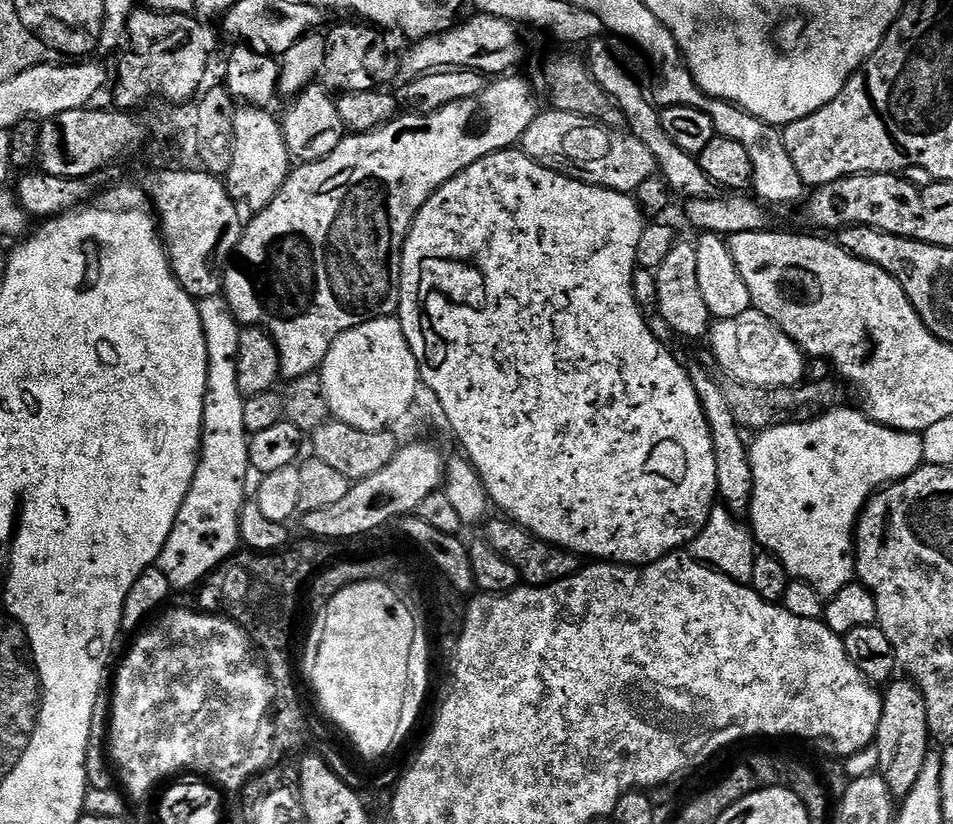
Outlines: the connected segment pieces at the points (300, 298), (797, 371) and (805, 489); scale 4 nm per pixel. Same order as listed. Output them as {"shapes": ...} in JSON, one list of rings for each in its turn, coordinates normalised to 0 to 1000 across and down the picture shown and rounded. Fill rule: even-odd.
{"shapes":[[[[533,90],[512,101],[516,102],[510,103],[509,107],[507,103],[487,121],[473,121],[470,126],[456,133],[432,133],[427,137],[429,141],[412,140],[410,144],[400,150],[398,155],[390,157],[389,160],[362,164],[361,171],[342,192],[331,194],[328,199],[315,199],[307,203],[296,231],[292,231],[288,245],[283,245],[283,250],[279,250],[279,255],[268,258],[263,263],[264,268],[259,268],[256,283],[252,285],[252,296],[246,307],[247,319],[235,328],[233,358],[253,394],[277,398],[285,407],[294,426],[294,454],[299,462],[317,459],[321,454],[332,451],[339,443],[346,420],[356,408],[363,405],[363,400],[371,400],[377,393],[383,393],[389,388],[411,386],[419,380],[420,319],[424,307],[424,290],[428,288],[428,280],[432,278],[434,265],[441,258],[445,246],[469,218],[475,218],[481,210],[487,208],[497,197],[519,184],[536,181],[549,171],[552,158],[556,153],[556,148],[560,148],[565,135],[561,109],[552,98],[545,97],[541,90]]],[[[787,377],[775,386],[751,388],[745,398],[747,427],[751,437],[778,467],[790,466],[801,471],[826,471],[838,467],[845,460],[845,428],[820,398],[799,379]],[[844,456],[844,458],[843,458]]],[[[882,493],[873,496],[872,500],[864,500],[855,505],[853,510],[844,510],[841,515],[826,515],[825,517],[812,517],[792,530],[788,535],[785,546],[787,570],[791,575],[791,595],[789,596],[789,614],[787,618],[787,644],[796,664],[803,670],[811,670],[821,687],[825,687],[828,699],[832,705],[848,709],[863,725],[874,723],[884,716],[884,711],[895,708],[898,697],[898,633],[902,630],[911,608],[925,592],[933,587],[941,587],[946,580],[959,575],[970,562],[970,532],[964,524],[943,524],[937,519],[925,517],[907,504],[906,499],[898,500],[891,493]]]]}

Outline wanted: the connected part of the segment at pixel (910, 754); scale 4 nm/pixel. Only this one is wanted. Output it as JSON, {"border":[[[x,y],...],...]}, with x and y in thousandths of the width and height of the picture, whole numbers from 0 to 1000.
{"border":[[[956,823],[944,824],[937,824],[927,836],[925,876],[921,876],[921,891],[917,899],[917,905],[923,913],[922,936],[940,968],[952,966],[959,949],[963,949],[963,939],[967,939],[967,925],[972,925],[976,911],[972,847]]]}

